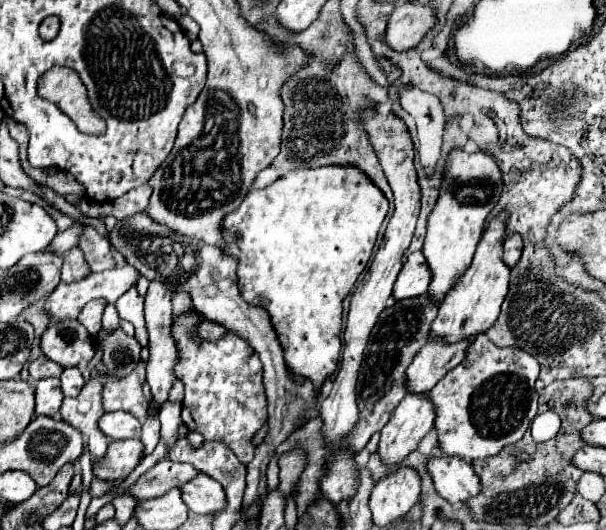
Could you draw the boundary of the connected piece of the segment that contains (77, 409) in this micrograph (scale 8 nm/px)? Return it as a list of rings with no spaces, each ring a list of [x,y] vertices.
[[[101,370],[99,376],[89,378],[85,382],[85,386],[77,398],[65,398],[61,404],[61,410],[59,410],[61,418],[65,422],[69,422],[73,428],[77,428],[83,434],[83,438],[87,440],[93,464],[103,460],[103,456],[107,454],[107,444],[109,444],[109,438],[103,436],[103,432],[99,430],[99,424],[97,424],[99,418],[105,414],[101,408],[103,378],[105,378],[105,372]]]

